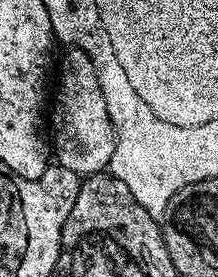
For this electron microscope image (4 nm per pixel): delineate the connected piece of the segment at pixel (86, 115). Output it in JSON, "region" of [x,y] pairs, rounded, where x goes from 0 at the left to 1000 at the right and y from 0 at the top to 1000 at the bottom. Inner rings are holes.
{"region":[[[344,170],[317,173],[298,191],[312,195],[280,220],[271,209],[266,220],[275,282],[261,292],[252,282],[248,347],[229,365],[229,523],[248,542],[252,578],[284,603],[372,632],[472,625],[514,592],[514,563],[532,527],[532,477],[486,401],[486,343],[468,343],[450,256],[431,242],[413,199],[394,199]]]}

